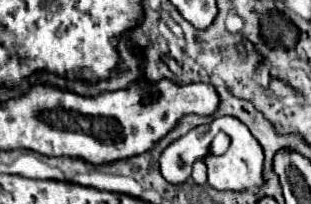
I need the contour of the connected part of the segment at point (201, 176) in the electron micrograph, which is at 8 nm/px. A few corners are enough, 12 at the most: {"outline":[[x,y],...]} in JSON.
{"outline":[[197,159],[193,165],[193,181],[197,185],[207,183],[205,161]]}

